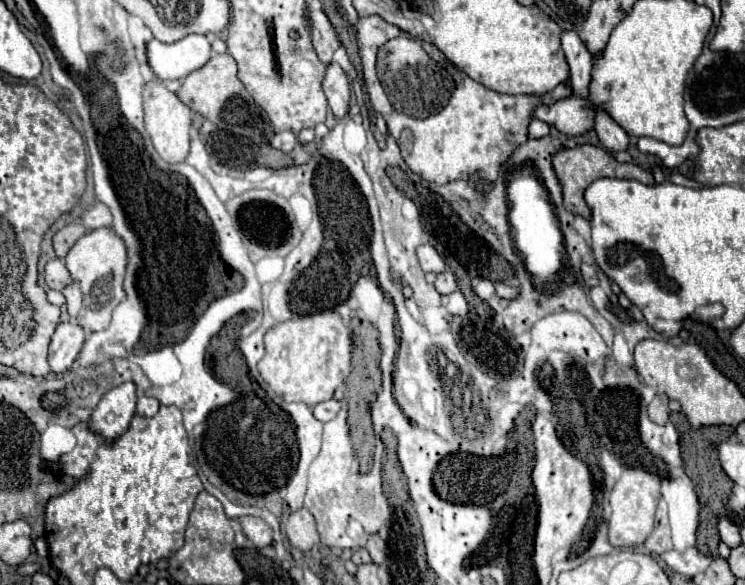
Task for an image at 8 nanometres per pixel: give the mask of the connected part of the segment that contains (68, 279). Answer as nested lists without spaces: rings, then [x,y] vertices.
[[[54,259],[46,265],[46,283],[50,289],[64,289],[72,283],[72,275],[68,273],[62,259]]]

